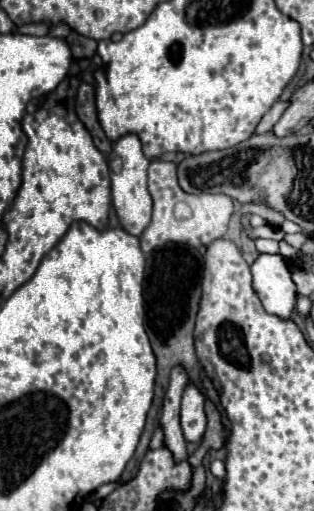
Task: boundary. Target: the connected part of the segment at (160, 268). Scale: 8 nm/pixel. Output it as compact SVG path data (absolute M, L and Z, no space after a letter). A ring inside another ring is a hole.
M165 245L153 253L149 253L147 257L147 279L145 279L145 303L147 303L147 335L153 347L153 353L157 357L157 379L155 379L155 397L153 397L153 405L151 411L147 415L147 425L145 431L141 435L141 441L137 445L137 451L133 455L133 461L129 465L129 469L137 467L139 461L143 459L143 455L147 453L149 447L149 439L153 435L153 431L157 429L159 423L159 409L161 409L161 401L165 395L165 389L169 385L169 373L173 367L181 365L187 375L189 381L193 385L197 385L201 389L201 393L205 395L205 413L207 413L207 431L203 435L203 447L205 449L219 449L223 447L227 433L223 433L223 425L221 425L221 415L215 409L215 405L209 401L205 387L201 385L201 377L199 377L199 361L195 357L195 347L193 347L193 327L195 327L195 317L199 311L199 301L201 301L201 273L203 273L203 259L199 255L197 249L185 247L185 245Z

